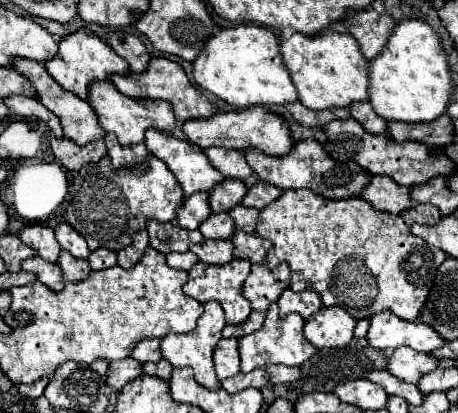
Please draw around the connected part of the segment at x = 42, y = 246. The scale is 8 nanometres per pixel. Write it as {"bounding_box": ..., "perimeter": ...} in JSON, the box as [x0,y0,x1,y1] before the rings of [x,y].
{"bounding_box":[19,224,59,262],"perimeter":[[[33,224],[33,226],[27,226],[25,230],[19,232],[19,238],[37,250],[37,254],[41,258],[45,258],[47,262],[57,262],[59,258],[59,242],[55,240],[55,232],[53,228],[49,226],[43,226],[43,224]]]}

